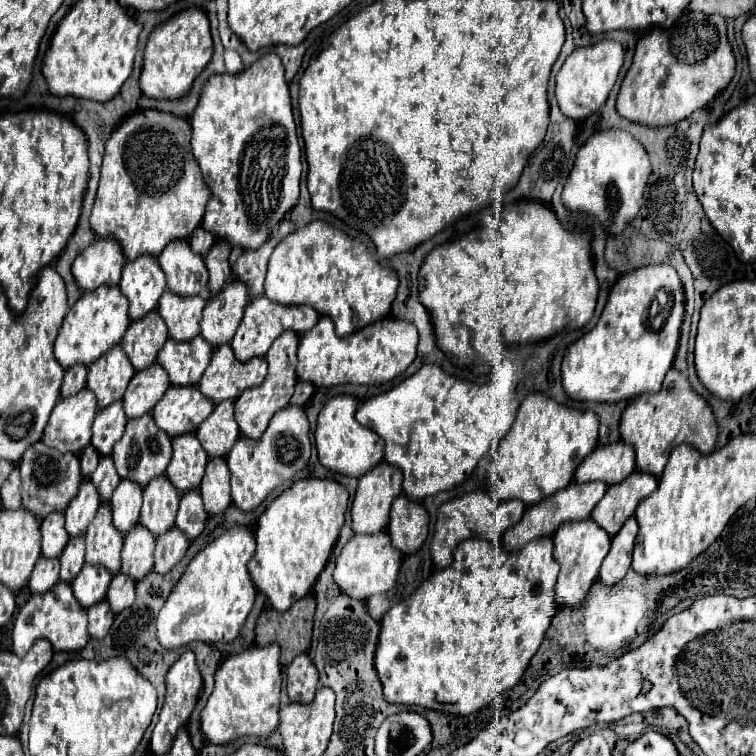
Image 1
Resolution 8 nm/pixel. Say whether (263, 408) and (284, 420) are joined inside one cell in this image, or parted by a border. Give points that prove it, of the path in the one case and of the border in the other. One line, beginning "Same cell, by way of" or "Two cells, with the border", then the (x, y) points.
Two cells, with the border (242, 434), (245, 437), (249, 437), (249, 439), (259, 440), (263, 433), (265, 433), (275, 413), (282, 411), (290, 404)

